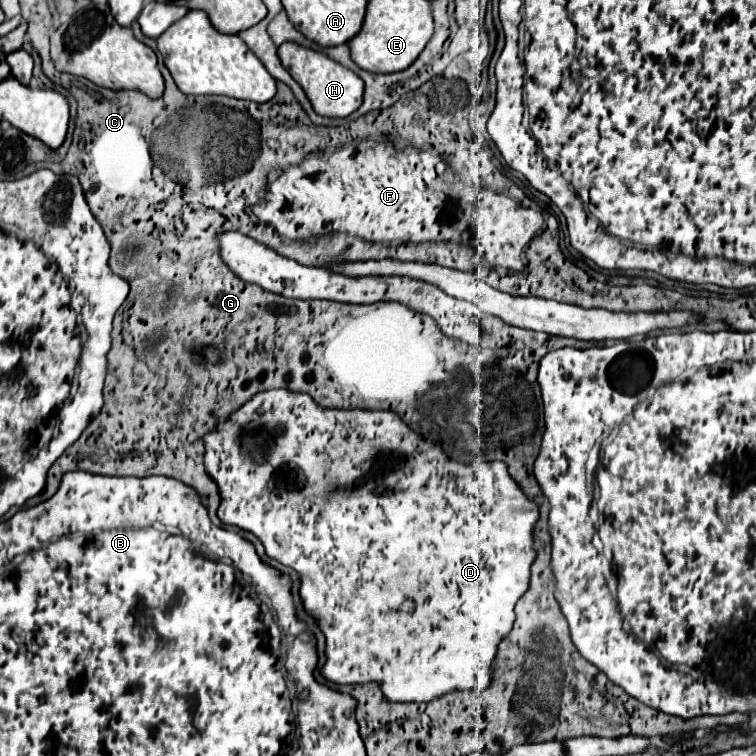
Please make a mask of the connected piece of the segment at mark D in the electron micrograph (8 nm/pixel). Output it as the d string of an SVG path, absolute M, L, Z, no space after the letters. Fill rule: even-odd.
M268 389L268 391L256 393L256 395L254 395L250 401L246 401L240 409L236 409L226 421L218 423L218 427L216 427L214 431L210 431L210 433L204 437L204 441L206 441L204 467L206 467L206 473L210 475L210 479L216 481L218 491L220 491L220 499L222 499L222 501L220 501L220 507L218 507L218 517L220 517L220 521L222 521L224 525L236 525L236 527L240 527L240 529L244 529L244 531L254 533L254 535L262 541L262 545L264 545L264 549L266 549L266 555L268 555L270 559L274 559L274 561L278 561L278 563L282 563L282 565L286 565L286 567L292 567L292 569L300 575L300 597L302 597L302 603L304 603L306 611L315 618L318 627L322 629L322 633L326 635L326 665L324 665L322 671L320 671L324 679L332 681L332 683L340 683L340 685L342 685L342 683L348 683L348 685L380 683L380 691L384 693L384 701L388 701L388 703L430 703L430 701L434 701L434 699L438 699L438 697L442 697L442 695L446 695L446 693L452 693L452 691L486 689L488 685L492 685L492 671L494 671L494 669L492 669L492 661L496 661L498 645L500 645L500 641L512 631L512 625L514 625L514 619L516 619L516 613L514 613L516 601L528 591L530 567L532 567L532 561L536 559L536 549L534 549L534 525L536 525L536 521L540 519L538 505L526 497L526 493L520 489L520 485L518 485L516 481L512 481L512 475L510 475L510 471L508 471L508 465L504 465L504 461L478 461L478 463L472 463L472 465L468 465L468 463L458 463L458 461L450 459L450 457L444 453L442 447L438 447L438 445L426 441L420 433L416 433L414 429L410 429L410 427L400 419L400 415L396 415L396 413L392 413L392 411L328 409L328 407L320 407L308 393L294 393L294 391L290 391L290 389ZM250 421L260 421L260 423L264 423L264 425L268 427L270 435L274 437L274 447L268 451L266 463L262 463L262 465L256 465L254 459L246 457L246 455L242 453L242 449L240 449L238 435L240 435L242 427L244 427L246 423L250 423ZM474 517L482 517L482 521L488 525L488 531L490 531L490 533L496 531L496 543L492 543L492 541L488 539L488 531L486 531L486 529L480 529L480 531L474 529ZM406 599L414 599L414 601L416 601L416 605L418 605L418 607L416 607L416 613L404 613L404 611L400 611L400 605L402 605Z

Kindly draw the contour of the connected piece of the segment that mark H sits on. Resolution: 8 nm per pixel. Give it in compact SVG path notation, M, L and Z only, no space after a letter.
M288 41L278 47L278 57L282 65L292 73L292 77L306 89L308 99L312 101L312 107L316 109L316 113L326 117L348 117L362 105L362 99L364 99L362 79L348 67L330 59L328 55Z

